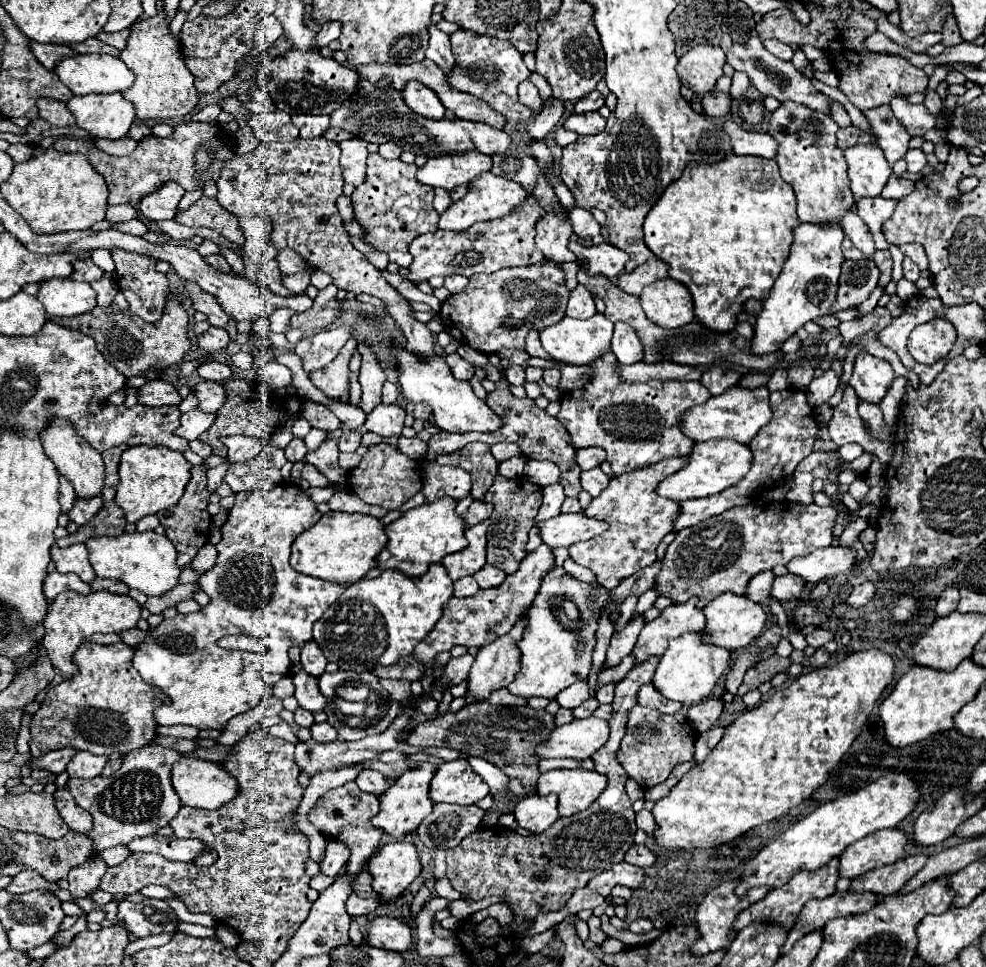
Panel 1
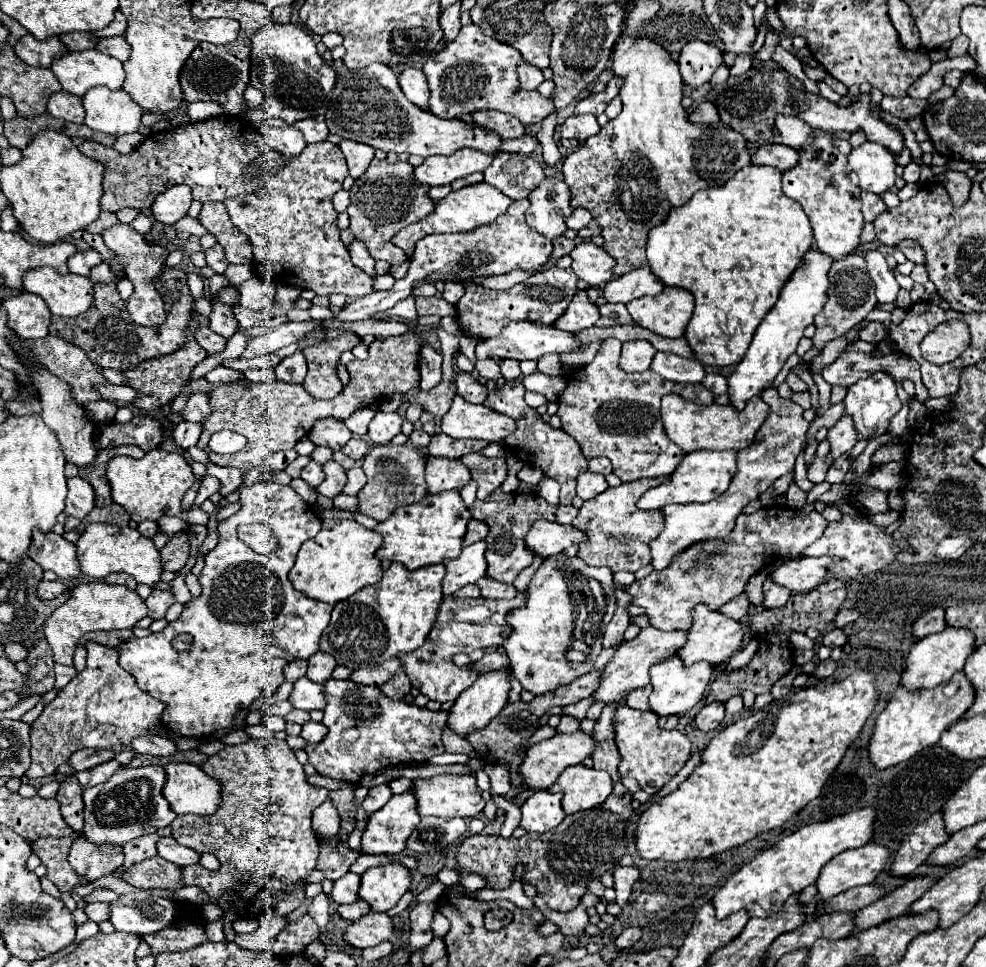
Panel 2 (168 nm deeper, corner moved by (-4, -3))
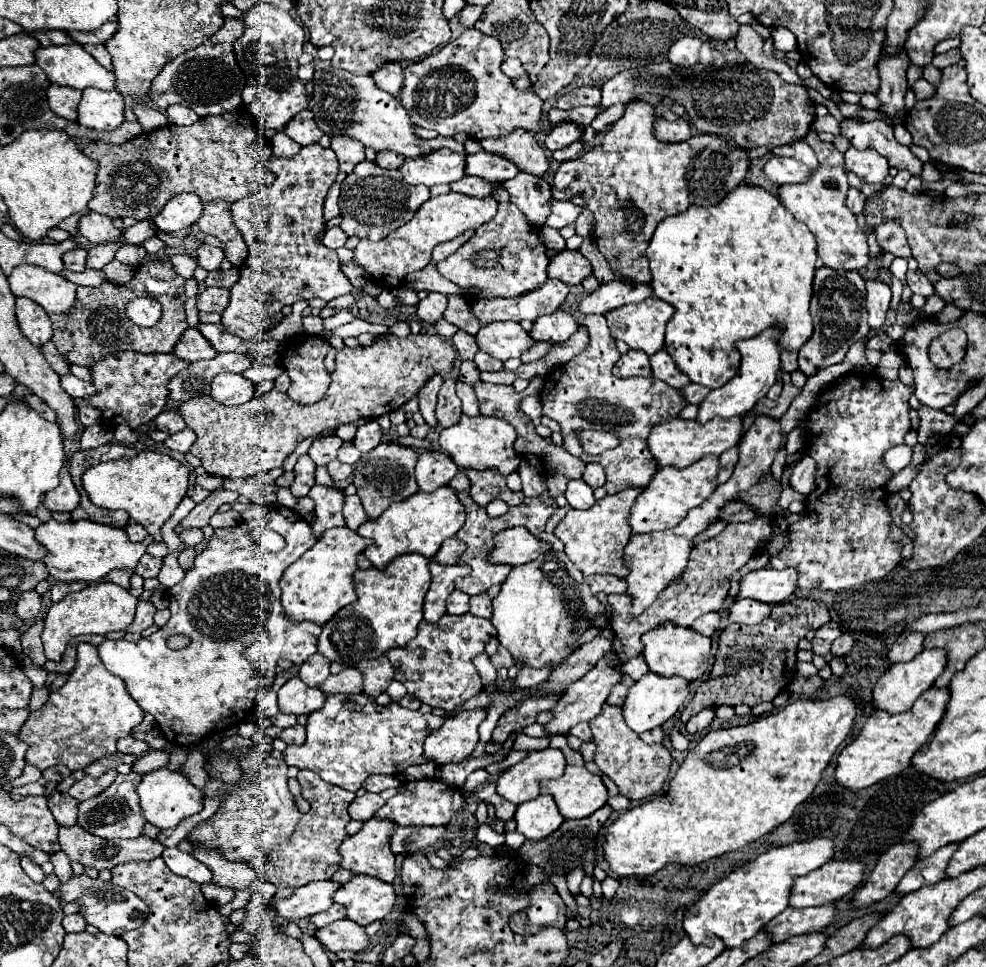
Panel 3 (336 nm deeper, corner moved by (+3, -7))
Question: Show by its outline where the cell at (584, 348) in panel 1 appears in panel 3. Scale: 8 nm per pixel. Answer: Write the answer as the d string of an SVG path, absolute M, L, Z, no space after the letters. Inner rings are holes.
M490 322L474 336L482 352L504 362L508 358L520 358L520 354L532 348L534 340L518 322Z

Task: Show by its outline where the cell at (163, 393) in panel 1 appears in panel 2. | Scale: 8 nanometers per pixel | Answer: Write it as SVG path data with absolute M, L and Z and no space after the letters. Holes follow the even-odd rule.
M99 384L99 394L101 398L105 400L111 400L111 402L125 402L125 404L133 404L135 398L139 396L139 392L131 386L115 386L115 384Z

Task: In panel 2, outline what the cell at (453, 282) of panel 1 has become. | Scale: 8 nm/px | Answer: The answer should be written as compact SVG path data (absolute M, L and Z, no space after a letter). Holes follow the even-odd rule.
M445 282L445 290L443 290L443 298L451 304L455 304L461 296L465 294L465 288L461 282Z

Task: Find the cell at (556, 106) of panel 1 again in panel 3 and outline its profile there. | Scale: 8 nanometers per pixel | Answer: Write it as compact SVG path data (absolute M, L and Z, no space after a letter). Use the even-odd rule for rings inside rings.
M480 150L478 154L466 156L466 168L464 174L466 176L480 176L486 182L504 182L512 176L516 176L518 168L508 162L508 160L500 160L498 156L490 156L490 152Z

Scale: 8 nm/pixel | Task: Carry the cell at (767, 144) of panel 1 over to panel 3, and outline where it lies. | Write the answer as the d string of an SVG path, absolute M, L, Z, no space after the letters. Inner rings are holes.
M772 156L766 166L764 166L766 176L774 182L774 184L802 184L804 180L808 180L812 176L812 168L804 166L802 162L794 160L794 158L778 158Z

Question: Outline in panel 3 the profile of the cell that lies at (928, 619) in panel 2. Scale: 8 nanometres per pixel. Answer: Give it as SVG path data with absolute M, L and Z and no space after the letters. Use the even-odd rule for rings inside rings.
M906 632L906 634L898 636L898 640L888 650L888 660L892 664L912 660L922 650L922 640L924 640L924 634L920 634L920 632Z

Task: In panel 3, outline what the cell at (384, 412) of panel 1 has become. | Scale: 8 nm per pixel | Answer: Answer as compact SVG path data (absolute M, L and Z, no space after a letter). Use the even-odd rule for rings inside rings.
M376 420L360 426L360 428L356 430L354 440L352 440L352 444L354 444L362 454L374 450L380 442L382 442L382 430L380 430L380 426L378 426Z

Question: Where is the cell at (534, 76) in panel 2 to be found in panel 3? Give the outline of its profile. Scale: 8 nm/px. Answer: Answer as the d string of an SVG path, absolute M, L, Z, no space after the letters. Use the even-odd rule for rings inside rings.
M504 58L504 62L502 62L502 72L508 74L510 78L516 78L516 76L524 74L524 68L522 68L520 60L516 60L516 58Z

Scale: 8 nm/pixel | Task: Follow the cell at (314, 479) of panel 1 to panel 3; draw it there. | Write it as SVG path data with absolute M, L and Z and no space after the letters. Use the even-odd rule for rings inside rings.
M304 454L298 458L296 466L294 466L294 484L290 488L290 492L296 496L296 498L302 498L310 492L310 488L314 486L314 470L316 470L316 464L312 464L310 456Z

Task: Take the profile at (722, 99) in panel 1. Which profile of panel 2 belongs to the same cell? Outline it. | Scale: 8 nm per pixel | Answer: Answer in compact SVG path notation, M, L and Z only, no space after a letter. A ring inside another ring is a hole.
M705 100L701 102L691 114L689 114L691 122L697 122L697 124L719 124L721 118L719 118L719 112L717 112L717 106L711 102L711 100Z

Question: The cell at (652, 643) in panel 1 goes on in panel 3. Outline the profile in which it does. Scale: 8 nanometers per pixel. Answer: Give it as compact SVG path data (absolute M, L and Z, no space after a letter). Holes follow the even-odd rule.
M610 652L608 656L604 656L604 660L600 660L596 664L596 668L592 668L586 676L582 676L580 680L576 680L576 684L570 684L564 694L560 696L556 708L552 708L552 720L548 724L544 724L544 730L548 736L554 736L554 734L562 734L562 736L568 736L570 728L576 726L578 722L590 722L592 718L596 718L600 714L600 708L602 704L606 702L606 696L612 688L612 684L616 684L616 680L620 680L622 672L618 668L610 668L608 662L614 654Z

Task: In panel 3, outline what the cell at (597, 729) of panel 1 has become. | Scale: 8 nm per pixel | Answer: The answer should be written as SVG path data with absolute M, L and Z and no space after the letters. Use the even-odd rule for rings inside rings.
M546 748L540 752L530 752L522 762L504 770L496 782L496 792L512 802L522 804L538 796L538 784L544 778L560 778L566 768L566 758L562 750Z

